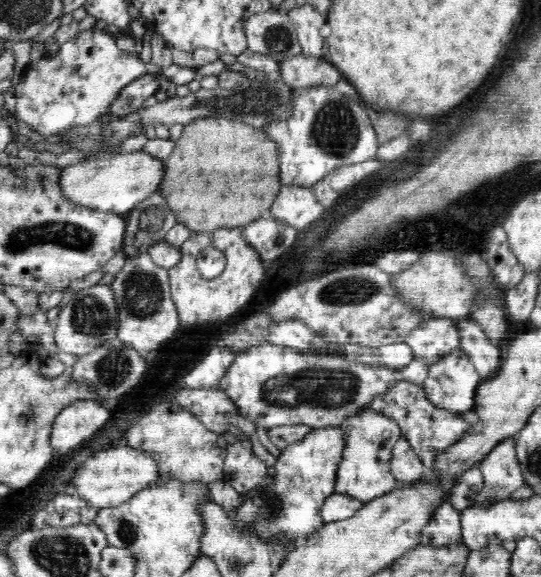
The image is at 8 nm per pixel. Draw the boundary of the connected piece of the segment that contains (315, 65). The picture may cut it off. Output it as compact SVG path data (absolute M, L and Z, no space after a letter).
M302 53L279 61L278 66L280 72L275 78L282 79L290 89L311 86L333 87L342 77L342 73L329 61L305 57Z

